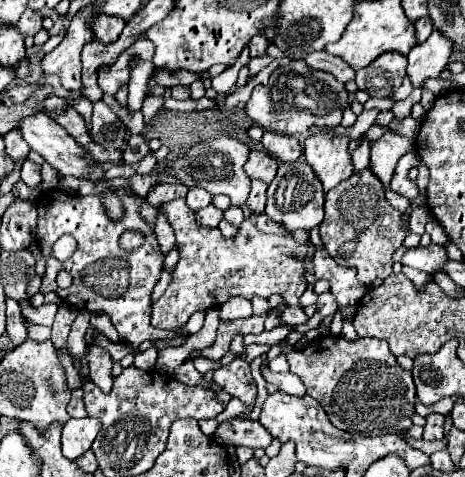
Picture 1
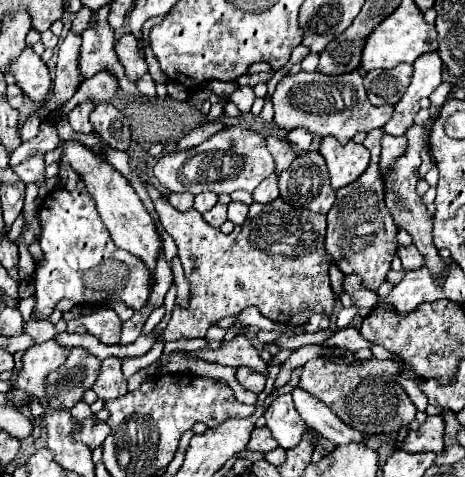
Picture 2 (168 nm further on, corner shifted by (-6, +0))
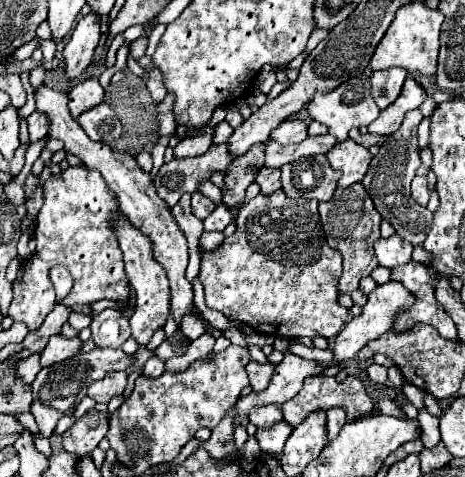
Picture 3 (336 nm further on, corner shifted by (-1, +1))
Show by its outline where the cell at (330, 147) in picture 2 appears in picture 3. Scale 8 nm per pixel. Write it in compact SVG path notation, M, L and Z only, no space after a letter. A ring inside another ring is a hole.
M347 139L333 147L327 153L327 159L333 169L339 169L343 173L339 185L341 187L351 187L353 183L361 181L369 163L371 163L371 153L363 145L357 145L353 139Z

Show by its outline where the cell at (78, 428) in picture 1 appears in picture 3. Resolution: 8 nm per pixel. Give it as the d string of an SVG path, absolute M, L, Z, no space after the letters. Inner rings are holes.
M91 409L81 419L77 419L71 429L63 433L63 447L65 451L75 455L91 455L107 431L107 415L99 413L97 409Z

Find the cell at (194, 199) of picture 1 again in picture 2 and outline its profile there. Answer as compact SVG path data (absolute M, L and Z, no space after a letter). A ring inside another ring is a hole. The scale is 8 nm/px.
M202 192L202 194L198 194L198 196L194 198L194 208L196 208L198 212L208 212L216 202L218 202L218 196L216 196L216 194L212 194L212 192Z

